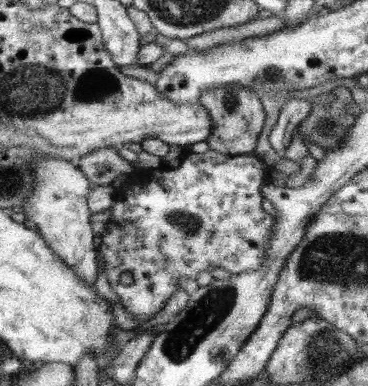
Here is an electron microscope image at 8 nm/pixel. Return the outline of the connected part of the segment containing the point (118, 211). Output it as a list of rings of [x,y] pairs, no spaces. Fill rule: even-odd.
[[[211,148],[208,149],[204,153],[194,153],[194,152],[186,152],[185,155],[182,158],[182,162],[178,167],[161,167],[158,169],[140,169],[136,171],[136,182],[134,182],[134,187],[132,187],[132,184],[130,184],[130,187],[126,187],[124,191],[117,193],[116,195],[116,201],[111,206],[111,216],[106,224],[106,231],[102,234],[101,239],[102,242],[100,246],[97,248],[97,252],[102,253],[102,256],[104,256],[104,262],[98,266],[98,271],[100,271],[100,267],[104,267],[104,273],[106,273],[106,279],[110,281],[110,286],[114,289],[114,292],[120,296],[121,303],[123,304],[123,308],[126,310],[126,313],[132,314],[134,317],[134,320],[138,321],[138,323],[146,323],[147,321],[150,321],[151,318],[154,318],[156,314],[158,314],[162,308],[164,308],[166,302],[168,301],[169,297],[176,292],[176,290],[180,289],[180,286],[178,286],[178,279],[182,279],[182,277],[186,276],[190,279],[196,279],[197,274],[199,272],[208,271],[210,272],[210,267],[220,267],[228,270],[230,275],[237,275],[238,273],[242,272],[250,272],[250,271],[256,271],[258,268],[262,268],[262,263],[264,263],[264,257],[266,257],[266,254],[264,254],[264,251],[266,251],[266,247],[268,247],[268,241],[270,241],[270,233],[272,233],[272,223],[274,223],[274,216],[271,214],[268,214],[264,208],[262,208],[262,201],[264,201],[264,196],[262,196],[262,185],[266,182],[270,182],[270,176],[271,176],[272,168],[270,166],[266,165],[264,161],[258,156],[256,152],[250,152],[250,154],[244,154],[244,155],[238,155],[238,156],[230,156],[225,155],[221,152],[216,152],[215,150],[212,150]],[[123,272],[129,272],[133,278],[133,283],[124,285],[120,281],[121,274]]]

